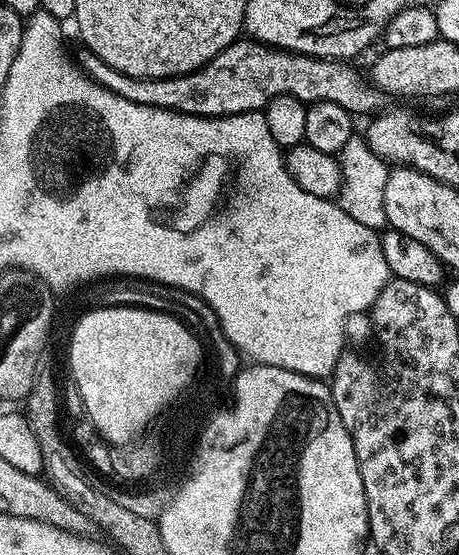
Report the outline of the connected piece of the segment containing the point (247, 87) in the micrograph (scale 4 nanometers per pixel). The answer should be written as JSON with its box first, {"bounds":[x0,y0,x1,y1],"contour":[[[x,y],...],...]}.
{"bounds":[80,38,388,118],"contour":[[[239,38],[223,52],[216,54],[216,58],[212,58],[203,68],[172,78],[132,78],[128,74],[120,74],[120,70],[112,70],[112,66],[105,64],[89,50],[83,51],[80,63],[87,76],[112,90],[112,94],[128,98],[128,102],[183,112],[189,116],[221,118],[260,112],[269,100],[277,96],[291,96],[307,106],[316,102],[336,102],[336,106],[344,106],[344,110],[358,118],[381,113],[388,103],[386,93],[363,73],[362,77],[353,68],[353,63],[286,52],[283,48],[260,44],[253,38]]]}

